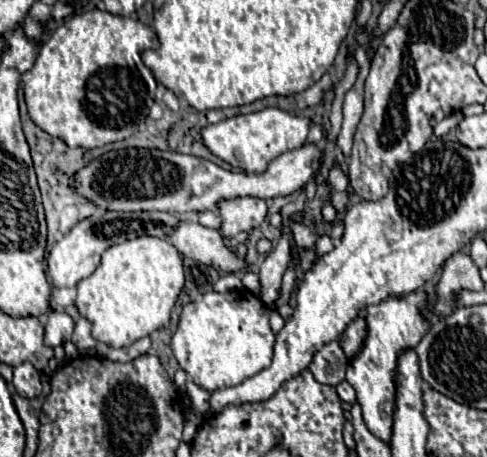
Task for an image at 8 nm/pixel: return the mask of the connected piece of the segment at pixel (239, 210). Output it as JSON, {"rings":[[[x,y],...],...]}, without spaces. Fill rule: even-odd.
{"rings":[[[244,196],[220,202],[218,212],[222,216],[222,236],[232,238],[238,232],[250,232],[252,228],[260,226],[266,218],[268,208],[262,198]]]}

